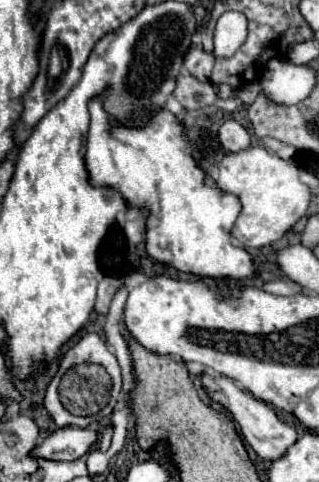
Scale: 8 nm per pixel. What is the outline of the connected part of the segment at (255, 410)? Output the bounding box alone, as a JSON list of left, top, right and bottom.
[201,371,297,461]

